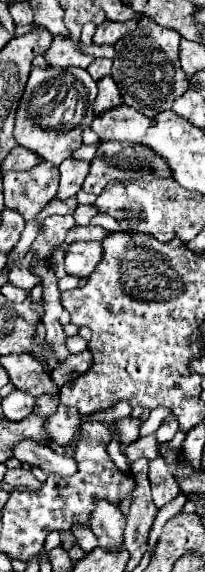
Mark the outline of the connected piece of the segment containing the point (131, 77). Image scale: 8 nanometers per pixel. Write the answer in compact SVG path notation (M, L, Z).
M141 17L137 29L115 43L111 77L121 87L125 105L133 107L145 117L155 117L155 113L169 111L173 101L189 89L187 77L179 65L179 41L181 35L173 29L165 29L149 17Z

